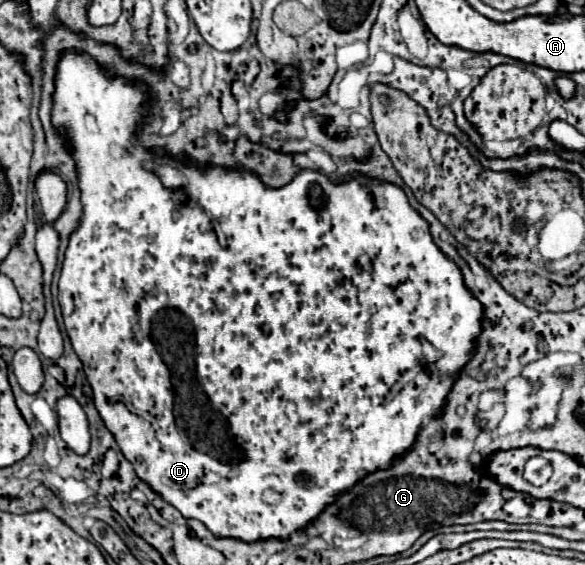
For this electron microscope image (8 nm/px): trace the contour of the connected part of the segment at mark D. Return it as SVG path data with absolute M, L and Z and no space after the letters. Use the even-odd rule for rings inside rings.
M62 53L56 83L64 107L54 107L52 121L64 129L64 137L72 147L84 205L80 227L72 233L66 249L58 301L68 337L84 363L86 379L94 391L94 405L104 425L114 435L122 455L134 465L136 475L184 517L202 521L216 537L234 537L250 543L268 537L288 537L304 529L326 505L348 491L358 477L386 469L398 453L406 453L406 449L414 445L422 417L438 417L438 413L442 413L442 405L446 403L444 395L454 383L452 375L466 363L466 357L470 357L474 339L482 329L482 303L464 287L460 269L434 245L428 223L410 207L400 187L366 177L332 185L328 177L318 171L302 171L290 185L266 189L266 185L258 181L256 175L250 177L250 173L226 173L226 169L198 169L192 165L192 187L198 189L198 203L196 207L188 207L190 187L188 191L164 189L158 177L144 169L144 149L134 139L134 129L142 119L142 101L148 99L146 85L132 85L122 77L108 77L98 65L74 53ZM360 255L366 255L366 265L360 265ZM424 339L442 351L440 363L436 365L440 373L444 373L440 379L436 373L430 373L424 363L426 359L420 347ZM416 365L422 367L420 373L396 393L394 385ZM266 489L280 491L282 499L274 505L266 505L262 501Z

